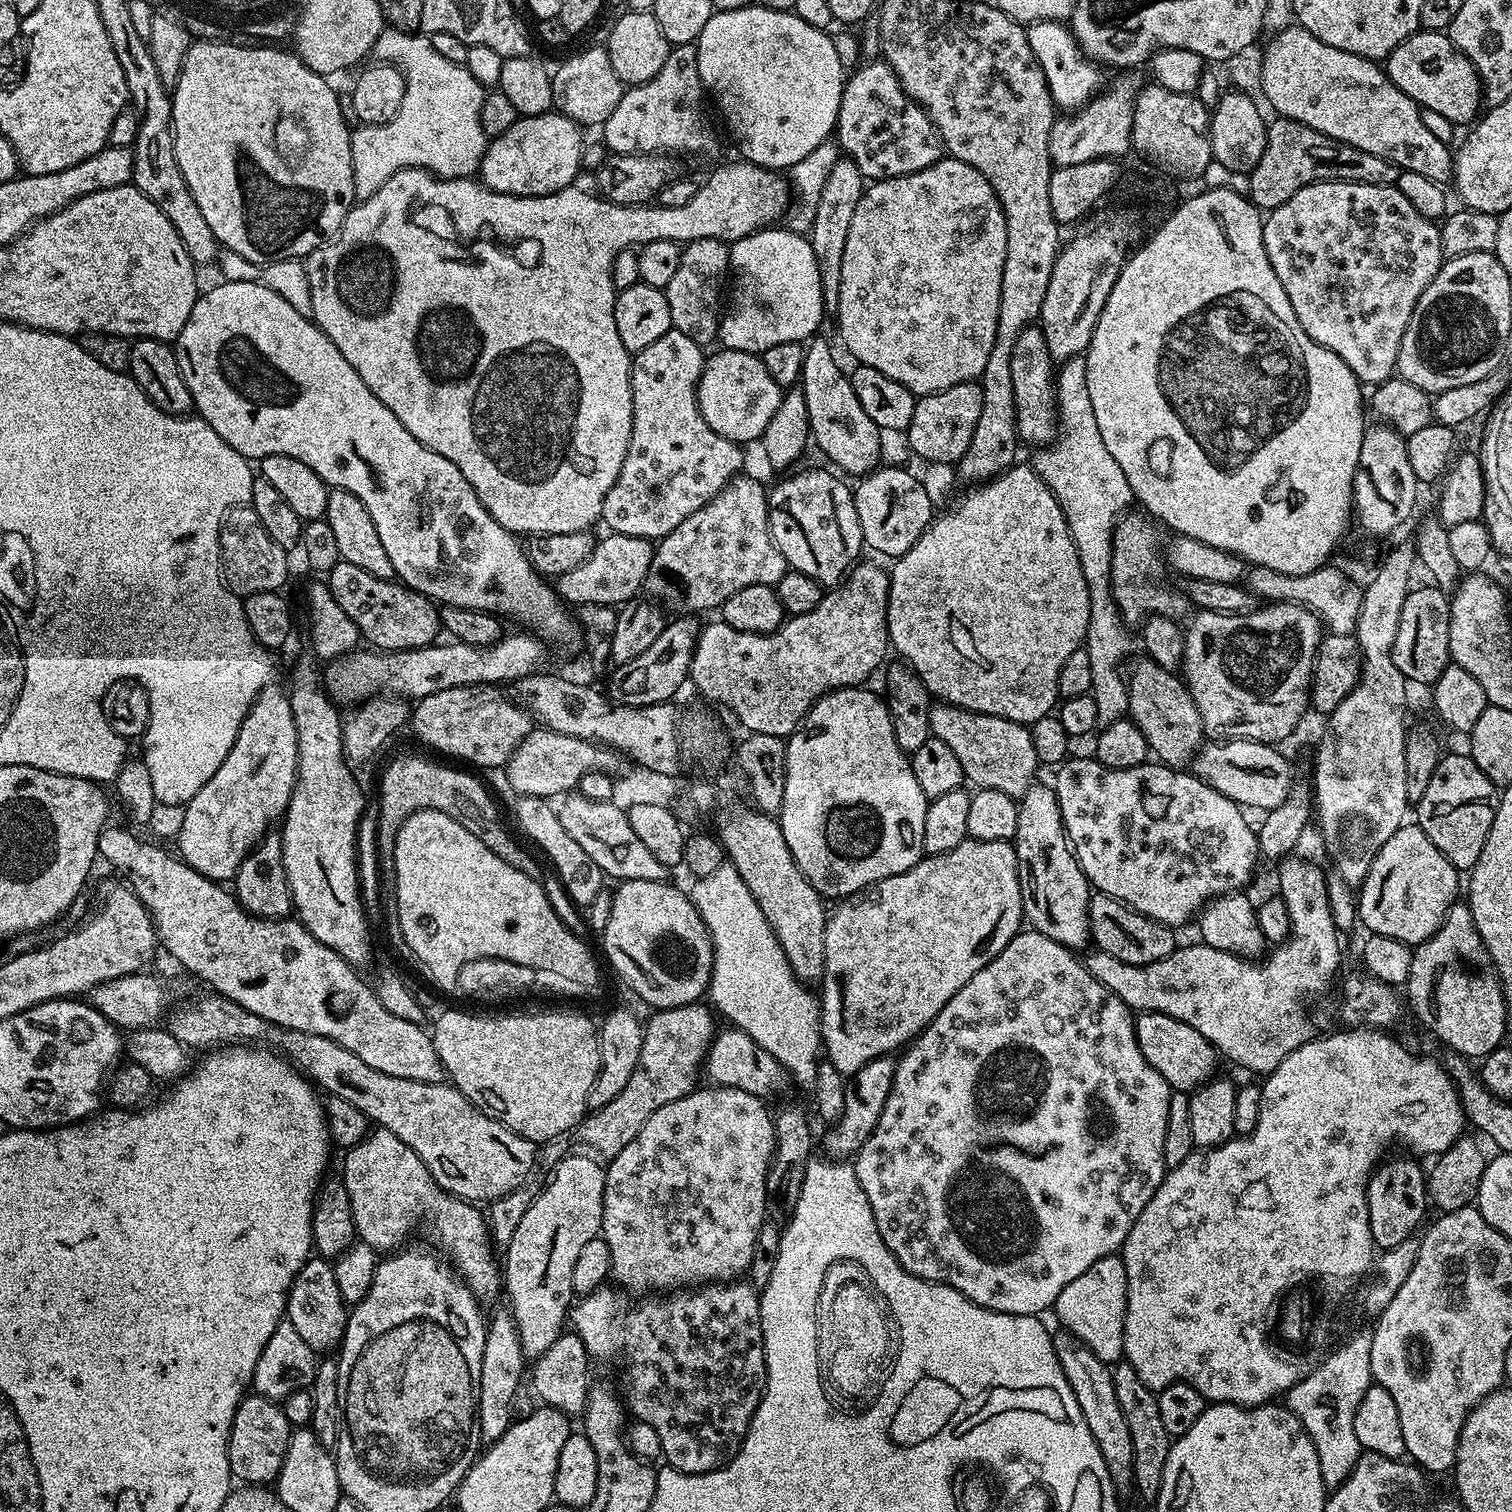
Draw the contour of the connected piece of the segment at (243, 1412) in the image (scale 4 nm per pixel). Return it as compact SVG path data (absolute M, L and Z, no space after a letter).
M255 1394L245 1395L234 1414L228 1439L233 1477L248 1486L271 1485L280 1475L293 1431L294 1426L288 1421L283 1407L277 1401Z

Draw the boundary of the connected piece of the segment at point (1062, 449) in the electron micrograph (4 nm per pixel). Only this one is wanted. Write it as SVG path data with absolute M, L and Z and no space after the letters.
M1073 358L1059 369L1057 377L1057 407L1058 407L1058 435L1051 444L1041 447L1033 460L1031 467L1050 486L1056 496L1056 501L1062 506L1078 556L1082 562L1082 572L1086 574L1086 584L1090 590L1090 626L1086 647L1090 654L1090 668L1092 670L1092 690L1090 695L1098 706L1098 718L1101 725L1107 726L1125 719L1128 716L1128 682L1125 669L1120 669L1128 651L1132 648L1132 636L1129 625L1125 624L1122 614L1112 597L1112 532L1100 532L1100 512L1120 512L1124 514L1134 504L1132 487L1126 482L1126 474L1122 474L1122 466L1114 462L1110 450L1106 450L1106 442L1102 442L1102 434L1098 431L1098 421L1094 418L1094 405L1090 402L1090 382L1087 381L1087 359Z

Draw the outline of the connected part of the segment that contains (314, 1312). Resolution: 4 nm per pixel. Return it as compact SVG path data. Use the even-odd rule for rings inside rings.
M323 1258L308 1259L288 1292L286 1309L286 1318L294 1330L298 1330L298 1335L304 1339L306 1346L310 1346L310 1350L317 1354L335 1353L344 1343L349 1311L349 1305L344 1303L338 1290L335 1267Z

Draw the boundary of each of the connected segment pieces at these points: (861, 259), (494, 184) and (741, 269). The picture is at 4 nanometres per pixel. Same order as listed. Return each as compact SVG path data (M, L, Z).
M942 158L937 164L931 164L926 170L914 174L899 176L890 180L878 180L865 187L858 202L854 220L846 239L845 253L842 254L841 296L838 318L840 318L840 336L848 347L850 355L857 365L865 364L894 382L902 382L913 396L933 396L939 392L979 381L986 370L990 352L994 350L994 338L998 330L998 316L1002 302L1002 274L1006 266L1006 218L996 196L995 190L970 166L961 160Z
M555 110L541 116L520 116L513 128L495 137L485 149L478 169L479 179L484 187L511 196L549 196L573 187L586 151L580 132L583 132L581 125Z
M780 227L762 228L731 245L734 279L718 337L724 348L763 354L772 346L807 342L819 333L816 331L826 318L818 258L811 239Z

